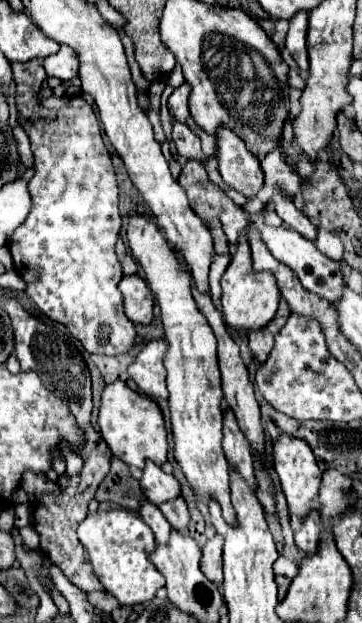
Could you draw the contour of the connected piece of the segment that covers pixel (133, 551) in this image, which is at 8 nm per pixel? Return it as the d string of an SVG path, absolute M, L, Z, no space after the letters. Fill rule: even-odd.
M124 508L88 514L78 526L78 540L90 556L96 578L102 582L106 592L118 598L122 606L148 602L164 586L162 574L148 558L156 550L154 534L138 514Z

